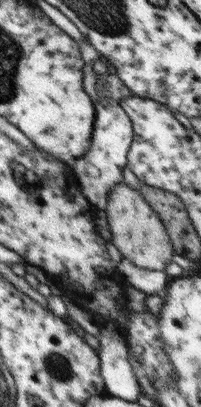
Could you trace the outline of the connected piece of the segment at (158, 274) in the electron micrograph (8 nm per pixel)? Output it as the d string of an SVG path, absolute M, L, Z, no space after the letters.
M123 258L118 264L118 272L125 275L125 282L145 292L147 295L159 294L167 284L166 272L160 270L149 270L135 266L129 259Z

